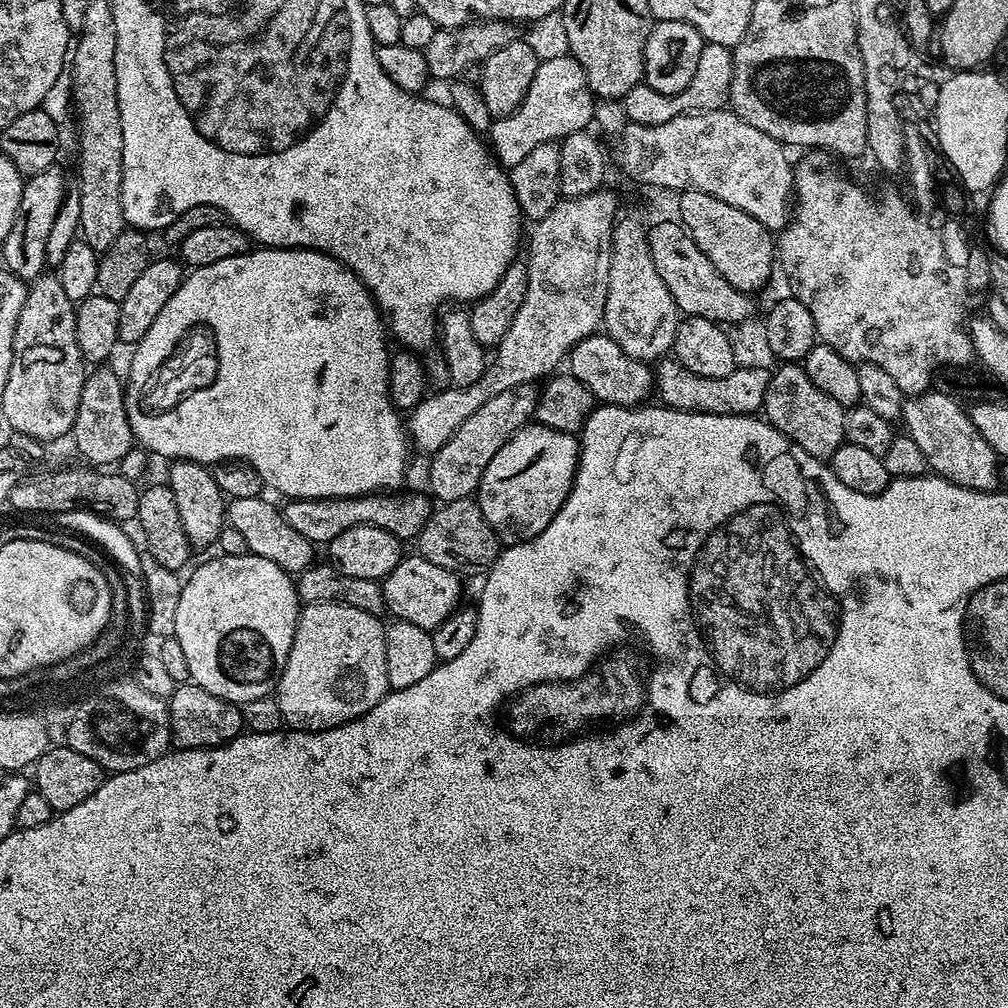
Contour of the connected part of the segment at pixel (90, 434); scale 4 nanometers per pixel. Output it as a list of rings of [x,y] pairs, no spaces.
[[[106,364],[93,367],[85,375],[70,438],[89,465],[100,468],[115,465],[112,463],[122,459],[134,446],[128,404],[124,402],[121,384],[123,386],[121,377]]]

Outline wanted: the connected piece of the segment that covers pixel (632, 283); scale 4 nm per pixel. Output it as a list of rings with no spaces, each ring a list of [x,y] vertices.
[[[642,210],[621,213],[613,225],[608,255],[608,286],[604,318],[605,333],[628,357],[650,364],[665,357],[675,345],[680,311],[670,290],[654,267],[649,252],[651,221]]]

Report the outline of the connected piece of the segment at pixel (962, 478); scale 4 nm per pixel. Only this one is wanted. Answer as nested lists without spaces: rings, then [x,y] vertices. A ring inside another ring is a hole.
[[[929,390],[909,397],[901,412],[901,421],[906,422],[905,431],[922,450],[927,467],[935,475],[976,492],[993,492],[999,487],[1000,458],[986,438],[978,433],[971,415],[954,399],[942,390]]]

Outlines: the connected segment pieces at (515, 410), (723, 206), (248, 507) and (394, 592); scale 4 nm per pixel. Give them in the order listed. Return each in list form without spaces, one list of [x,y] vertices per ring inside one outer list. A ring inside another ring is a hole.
[[[523,384],[502,390],[502,394],[494,394],[486,406],[478,406],[478,410],[474,410],[458,430],[454,430],[450,442],[446,442],[442,450],[431,453],[432,469],[428,472],[427,491],[440,504],[469,499],[479,489],[482,474],[486,466],[490,466],[490,458],[494,458],[509,438],[535,417],[537,397],[537,389],[532,384]]]
[[[684,190],[678,196],[680,221],[694,238],[698,250],[710,258],[714,270],[730,282],[740,292],[756,294],[756,291],[772,276],[772,256],[774,260],[774,236],[758,218],[750,218],[746,210],[729,206],[722,198],[714,198],[705,192]]]
[[[259,495],[254,498],[228,500],[226,504],[227,527],[242,533],[242,538],[253,557],[266,558],[289,574],[305,572],[314,563],[313,544],[306,538],[302,538],[302,534],[298,534],[298,530],[294,530],[290,522],[286,522],[283,511],[279,507],[275,508],[270,501],[264,499],[263,495]]]
[[[413,554],[413,556],[405,555],[398,562],[398,566],[394,566],[394,570],[390,570],[390,574],[384,577],[382,581],[384,607],[389,613],[393,612],[391,615],[395,619],[414,622],[414,626],[422,626],[429,630],[434,629],[451,612],[456,611],[458,605],[461,603],[460,580],[461,577],[457,573],[446,570],[442,566],[434,566],[434,562],[430,562],[425,556],[419,554]]]

